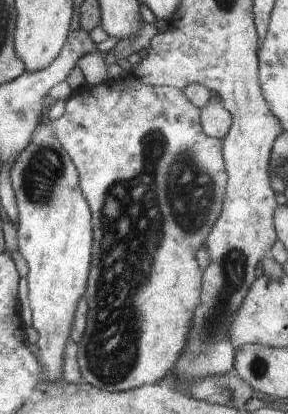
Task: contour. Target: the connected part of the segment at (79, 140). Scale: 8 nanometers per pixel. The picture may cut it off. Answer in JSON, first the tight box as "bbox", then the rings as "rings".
{"bbox":[50,79,227,392],"rings":[[[139,79],[101,83],[85,86],[75,91],[66,101],[65,113],[61,118],[50,121],[51,133],[57,137],[73,159],[78,172],[80,189],[85,189],[85,197],[93,205],[92,221],[97,221],[97,265],[93,265],[93,281],[88,281],[86,299],[90,306],[88,327],[78,344],[78,365],[83,381],[105,392],[125,392],[144,384],[160,384],[172,374],[173,367],[184,352],[191,328],[194,310],[199,302],[201,290],[201,269],[195,261],[195,251],[205,243],[213,225],[219,220],[223,208],[224,194],[227,192],[227,177],[223,167],[224,153],[221,153],[221,140],[209,138],[200,125],[201,111],[187,99],[184,91],[172,86],[149,86]]]}

